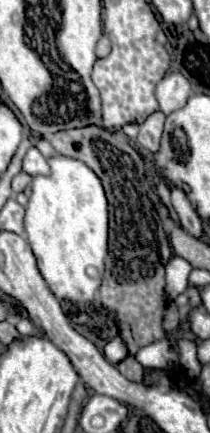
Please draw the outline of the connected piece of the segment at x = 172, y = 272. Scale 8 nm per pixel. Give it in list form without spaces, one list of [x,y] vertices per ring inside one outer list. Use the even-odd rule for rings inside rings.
[[[174,255],[168,261],[168,265],[166,265],[166,295],[170,301],[174,301],[180,293],[188,291],[190,271],[192,271],[192,265],[178,255]]]

